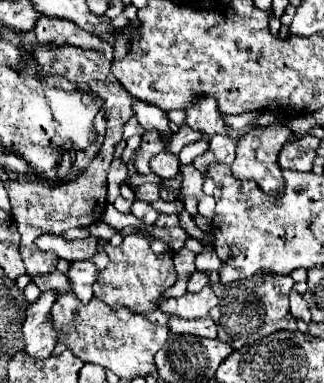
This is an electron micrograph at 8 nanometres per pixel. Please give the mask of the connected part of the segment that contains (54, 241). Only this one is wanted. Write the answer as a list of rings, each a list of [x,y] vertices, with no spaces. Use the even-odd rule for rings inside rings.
[[[46,234],[46,236],[40,236],[36,240],[36,244],[38,244],[40,250],[52,250],[52,252],[58,254],[58,258],[64,258],[68,262],[92,258],[96,254],[96,250],[98,250],[94,236],[88,236],[84,240],[72,240],[72,242],[68,242],[64,236]]]

